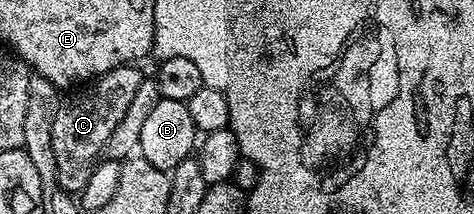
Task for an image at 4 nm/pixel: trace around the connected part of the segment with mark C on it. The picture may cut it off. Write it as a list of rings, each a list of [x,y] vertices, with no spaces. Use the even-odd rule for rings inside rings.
[[[134,64],[119,65],[104,73],[102,77],[96,78],[91,84],[88,84],[81,93],[75,93],[69,97],[64,96],[53,115],[52,128],[52,148],[53,157],[56,160],[57,179],[60,187],[70,193],[80,193],[89,181],[89,176],[95,168],[103,147],[108,141],[109,136],[113,135],[114,128],[121,123],[129,109],[133,98],[143,80],[142,74]]]

